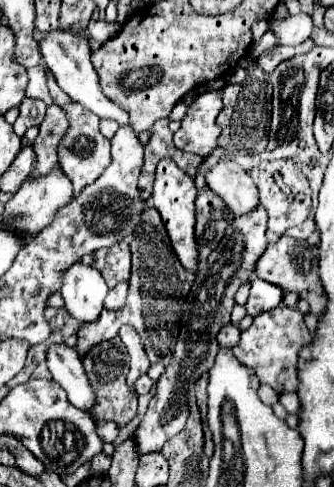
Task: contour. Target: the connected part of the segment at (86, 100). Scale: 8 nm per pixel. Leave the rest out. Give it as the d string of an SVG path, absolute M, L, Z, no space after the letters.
M55 29L51 33L45 33L39 37L39 51L43 55L43 63L49 67L49 71L55 75L57 85L77 103L85 105L89 111L93 111L97 117L101 119L115 119L119 125L129 125L129 113L123 111L119 105L115 105L113 101L109 101L103 91L101 85L97 81L97 73L91 65L91 53L89 53L89 37L85 37L85 41L77 41L77 37L69 37L69 33Z

